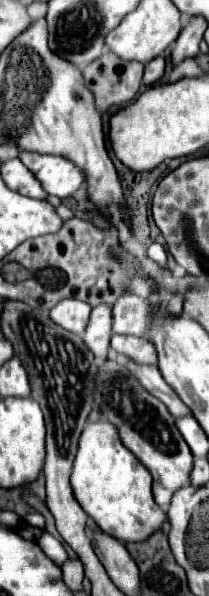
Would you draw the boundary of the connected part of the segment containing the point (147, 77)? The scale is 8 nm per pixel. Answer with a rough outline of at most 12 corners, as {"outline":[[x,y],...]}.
{"outline":[[155,57],[145,65],[143,85],[151,87],[165,71],[165,59]]}

